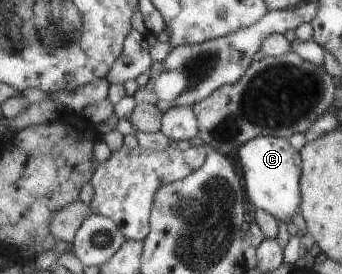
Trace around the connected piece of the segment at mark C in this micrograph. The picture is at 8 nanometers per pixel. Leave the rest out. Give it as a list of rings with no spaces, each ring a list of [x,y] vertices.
[[[257,136],[239,147],[239,155],[247,196],[256,209],[262,209],[279,221],[289,221],[301,214],[302,171],[304,159],[288,139],[273,136]]]

